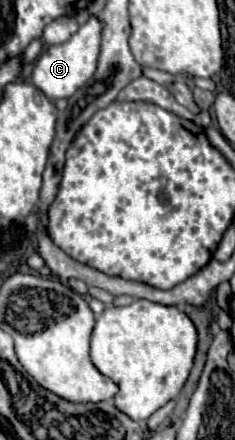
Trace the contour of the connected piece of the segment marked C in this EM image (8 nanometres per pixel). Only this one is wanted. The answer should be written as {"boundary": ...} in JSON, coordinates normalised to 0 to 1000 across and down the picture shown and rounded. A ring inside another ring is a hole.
{"boundary":[[[383,39],[374,52],[340,57],[340,66],[255,102],[204,102],[162,139],[145,143],[136,161],[136,184],[162,202],[196,211],[204,225],[264,225],[264,220],[306,220],[409,161],[417,143],[417,120],[426,120],[426,84],[434,84],[434,57],[409,39]]]}

